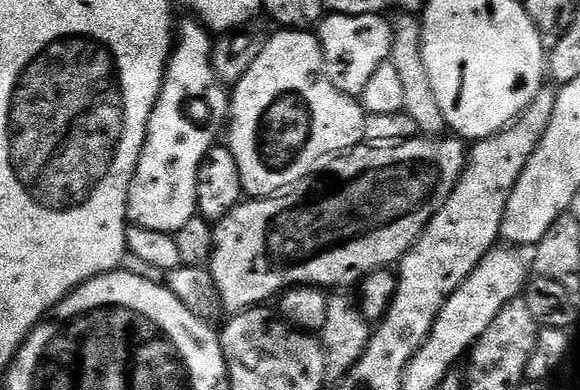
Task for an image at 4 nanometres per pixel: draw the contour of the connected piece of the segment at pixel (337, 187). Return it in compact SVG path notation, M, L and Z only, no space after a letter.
M417 137L406 139L403 143L395 145L361 145L353 147L335 156L331 162L313 171L306 178L301 179L287 193L281 193L275 197L252 197L247 201L241 201L230 214L222 217L219 223L215 224L212 233L214 249L212 250L210 270L225 312L247 311L250 307L267 304L269 302L267 299L274 298L273 300L275 300L281 293L290 291L294 287L348 289L351 283L353 285L359 284L367 275L372 274L374 271L388 269L393 265L399 264L400 258L412 248L414 241L418 241L418 237L424 232L426 225L432 220L436 210L448 200L450 193L454 193L454 185L458 185L458 181L464 172L466 162L465 140L459 137L448 138Z

